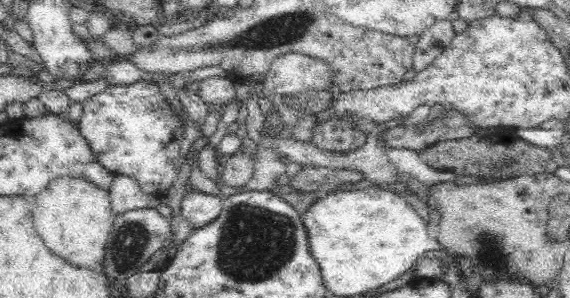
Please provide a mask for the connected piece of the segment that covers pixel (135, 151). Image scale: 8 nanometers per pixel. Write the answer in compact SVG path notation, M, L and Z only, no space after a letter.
M151 82L111 85L82 101L78 130L97 163L113 175L131 176L143 192L160 197L176 180L180 168L181 124L169 101Z

